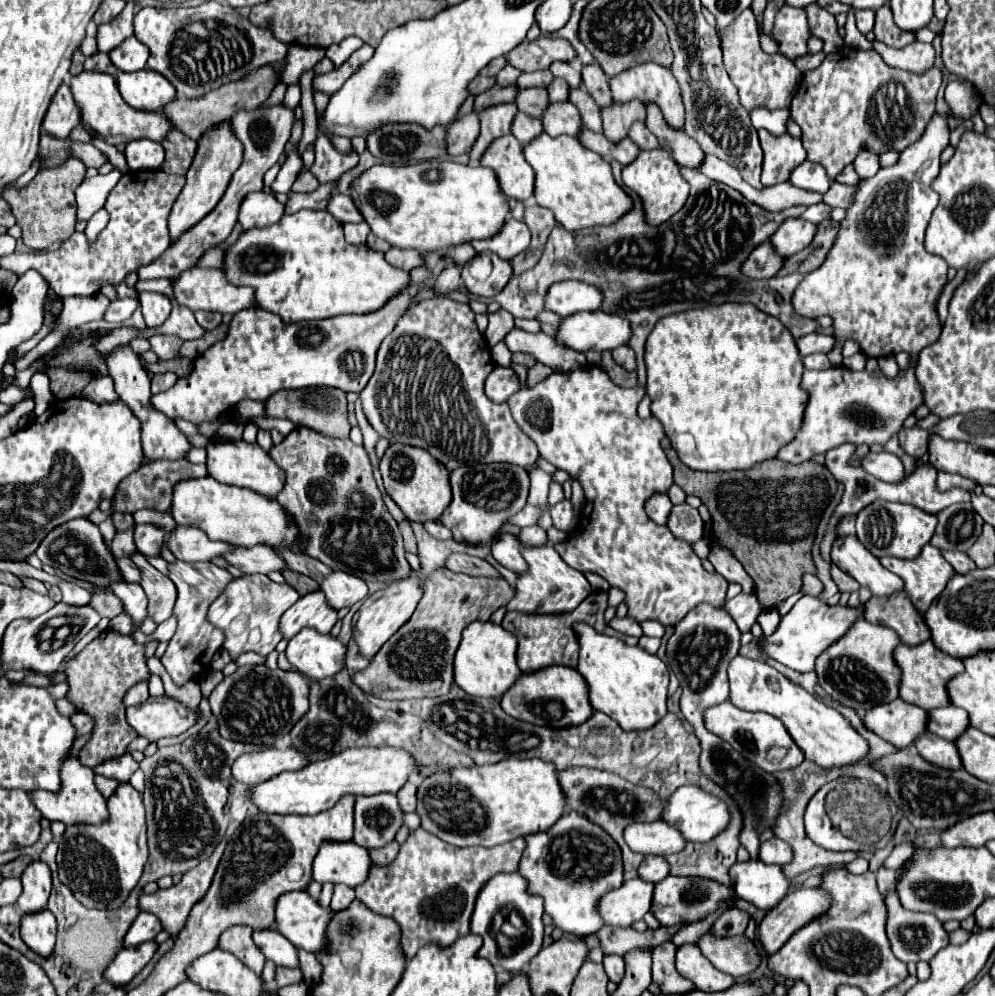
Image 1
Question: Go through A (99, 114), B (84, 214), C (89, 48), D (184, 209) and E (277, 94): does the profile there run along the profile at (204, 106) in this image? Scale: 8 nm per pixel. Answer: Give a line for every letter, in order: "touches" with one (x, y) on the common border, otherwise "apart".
A: touches (167, 118)
B: apart
C: apart
D: touches (211, 128)
E: touches (270, 93)

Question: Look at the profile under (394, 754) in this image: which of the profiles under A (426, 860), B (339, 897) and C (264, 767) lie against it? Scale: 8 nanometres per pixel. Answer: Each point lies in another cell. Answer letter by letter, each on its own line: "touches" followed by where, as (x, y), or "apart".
A: apart
B: apart
C: touches (278, 774)

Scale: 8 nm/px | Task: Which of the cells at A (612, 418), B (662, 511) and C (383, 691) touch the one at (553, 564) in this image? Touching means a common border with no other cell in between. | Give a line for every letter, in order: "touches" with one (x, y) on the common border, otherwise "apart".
A: touches (566, 562)
B: apart
C: touches (511, 598)

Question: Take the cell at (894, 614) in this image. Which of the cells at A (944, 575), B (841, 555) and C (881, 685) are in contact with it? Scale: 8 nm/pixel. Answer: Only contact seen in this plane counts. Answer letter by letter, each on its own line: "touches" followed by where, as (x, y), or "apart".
A: touches (912, 602)
B: touches (888, 595)
C: touches (883, 625)

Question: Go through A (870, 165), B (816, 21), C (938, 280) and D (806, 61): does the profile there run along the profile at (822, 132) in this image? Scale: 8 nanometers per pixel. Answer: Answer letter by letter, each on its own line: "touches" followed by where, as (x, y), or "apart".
A: touches (864, 150)
B: touches (835, 50)
C: touches (920, 137)
D: touches (817, 66)

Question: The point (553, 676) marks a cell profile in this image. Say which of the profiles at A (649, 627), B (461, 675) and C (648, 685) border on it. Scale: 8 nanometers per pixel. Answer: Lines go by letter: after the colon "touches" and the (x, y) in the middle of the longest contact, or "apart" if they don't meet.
A: apart
B: touches (510, 687)
C: touches (587, 688)

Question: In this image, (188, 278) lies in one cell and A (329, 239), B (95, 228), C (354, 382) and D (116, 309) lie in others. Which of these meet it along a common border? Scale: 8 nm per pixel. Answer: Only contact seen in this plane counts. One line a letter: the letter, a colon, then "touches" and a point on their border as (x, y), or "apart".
A: touches (239, 286)
B: apart
C: touches (243, 309)
D: apart

